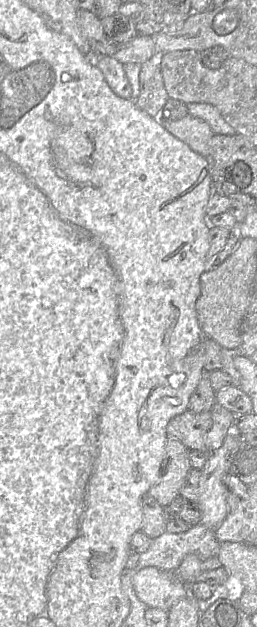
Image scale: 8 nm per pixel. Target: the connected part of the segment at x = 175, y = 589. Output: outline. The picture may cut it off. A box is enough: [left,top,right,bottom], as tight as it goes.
[133,567,187,611]

